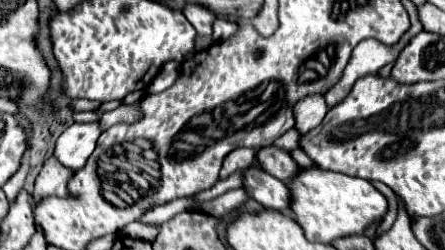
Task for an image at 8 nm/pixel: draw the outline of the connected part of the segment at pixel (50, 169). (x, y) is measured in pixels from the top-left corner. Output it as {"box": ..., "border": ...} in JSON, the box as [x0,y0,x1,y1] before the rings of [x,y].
{"box":[33,157,73,199],"border":[[[49,157],[43,163],[43,169],[35,181],[33,197],[41,199],[47,195],[67,195],[67,181],[71,179],[73,171],[63,167],[55,157]]]}

